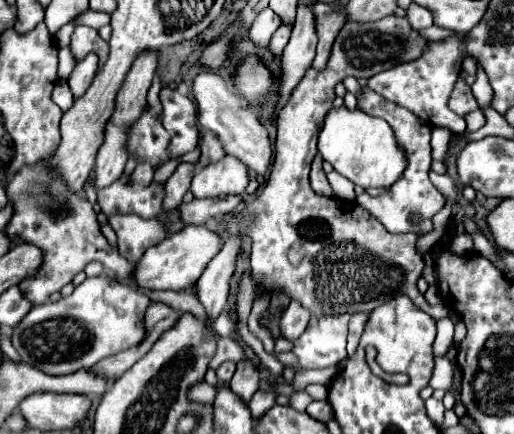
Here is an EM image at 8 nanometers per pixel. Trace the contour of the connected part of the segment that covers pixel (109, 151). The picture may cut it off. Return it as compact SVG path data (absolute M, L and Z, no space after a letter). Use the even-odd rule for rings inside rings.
M154 51L140 53L140 57L132 65L132 69L130 69L122 89L118 91L116 109L114 109L108 125L106 125L106 139L104 139L104 145L100 147L98 157L96 157L96 169L94 171L96 171L96 187L98 189L114 183L122 175L122 171L124 171L124 165L126 165L126 159L128 159L128 151L126 151L128 129L132 127L132 121L136 121L138 115L146 109L146 93L148 93L148 87L152 85L156 67L158 67L158 53L154 53Z

